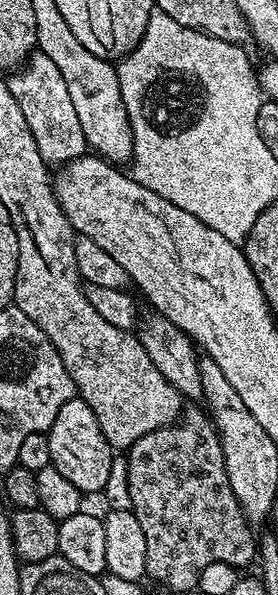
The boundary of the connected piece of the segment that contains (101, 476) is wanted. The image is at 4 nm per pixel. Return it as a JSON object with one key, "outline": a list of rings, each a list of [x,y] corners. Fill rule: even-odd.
{"outline":[[[79,395],[70,399],[54,415],[54,423],[48,428],[50,459],[52,466],[62,471],[65,479],[70,479],[74,487],[85,495],[100,493],[108,485],[112,477],[112,456],[114,450],[106,435],[102,435],[102,427],[98,427],[98,419],[94,419],[94,411]]]}

